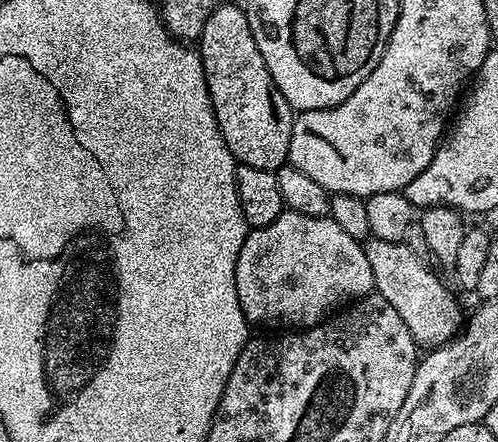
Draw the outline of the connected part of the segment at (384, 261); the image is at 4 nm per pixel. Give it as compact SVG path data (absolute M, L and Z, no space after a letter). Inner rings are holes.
M372 238L364 244L364 253L366 262L370 262L375 295L386 298L386 302L398 310L416 345L424 350L439 348L461 331L466 316L460 313L455 294L428 269L429 261L424 261L425 257L414 251L411 244L382 242Z

